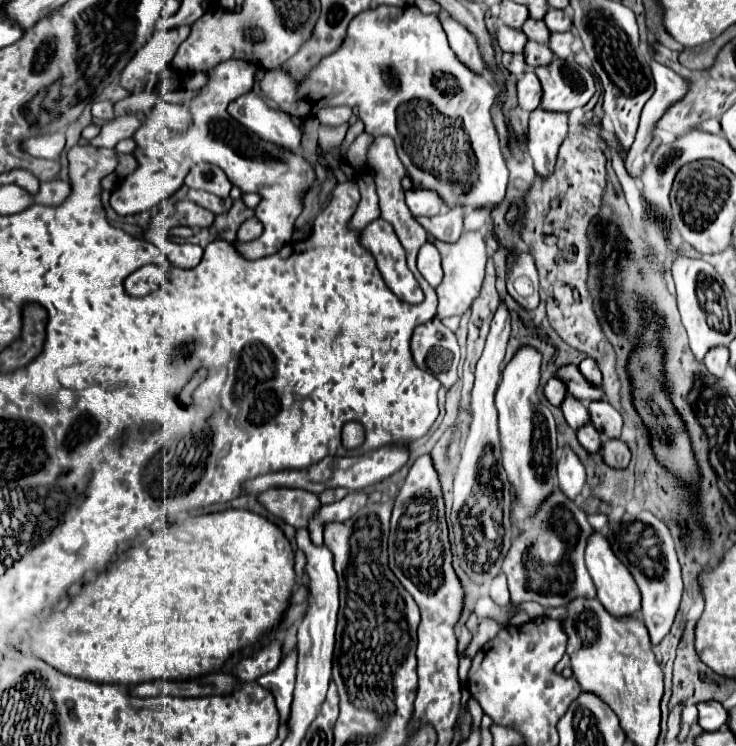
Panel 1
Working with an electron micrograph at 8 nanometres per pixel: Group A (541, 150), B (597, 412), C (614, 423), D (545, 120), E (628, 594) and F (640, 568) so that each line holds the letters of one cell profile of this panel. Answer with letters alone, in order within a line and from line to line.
A D
B C
E
F

